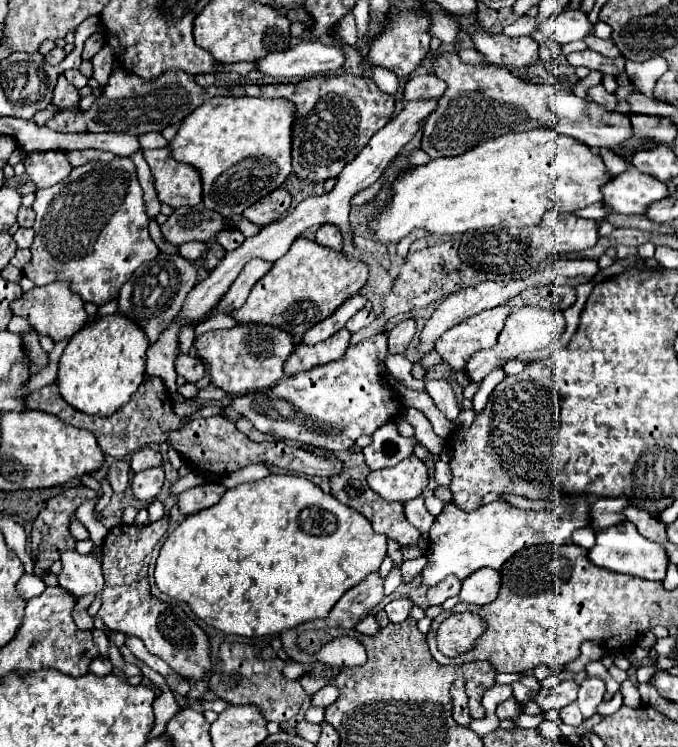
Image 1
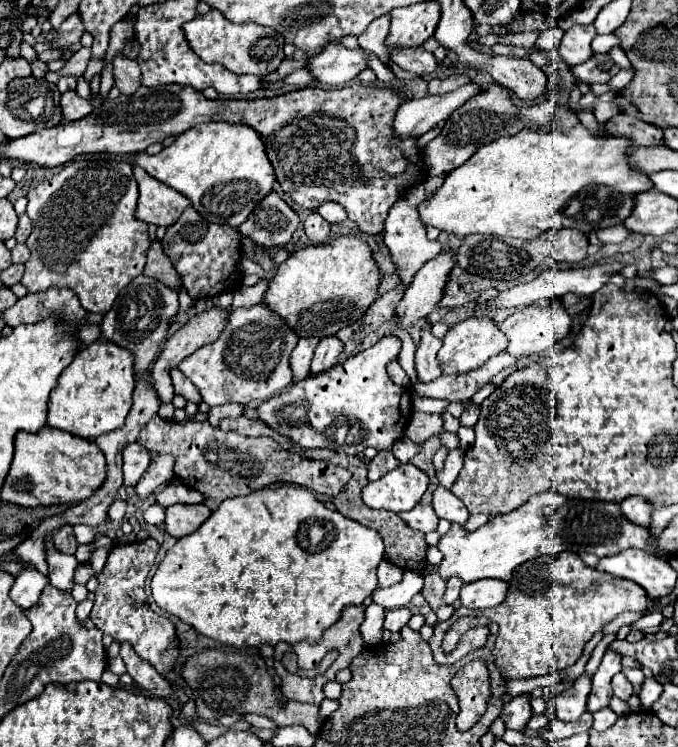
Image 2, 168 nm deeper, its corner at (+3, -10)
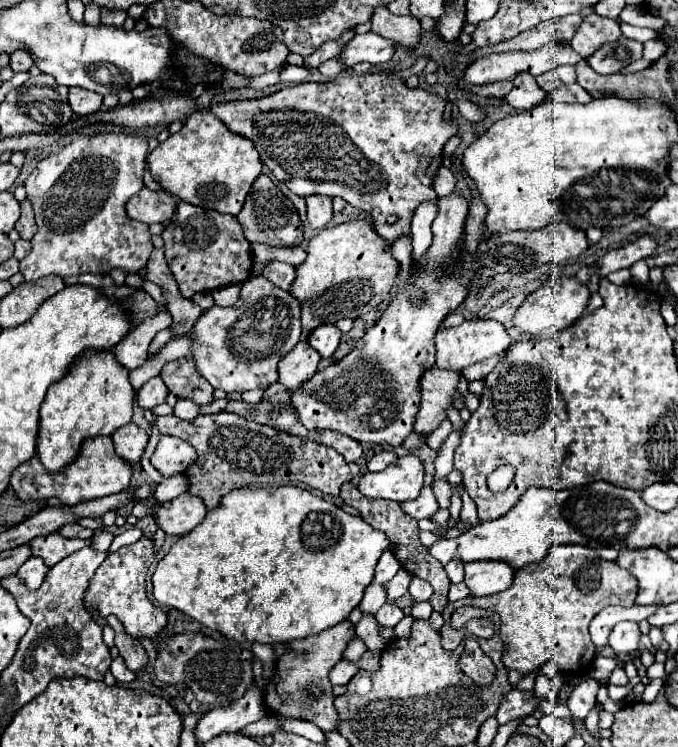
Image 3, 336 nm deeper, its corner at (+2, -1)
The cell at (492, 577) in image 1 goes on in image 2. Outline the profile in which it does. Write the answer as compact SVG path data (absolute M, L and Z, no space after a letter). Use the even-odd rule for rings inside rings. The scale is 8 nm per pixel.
M481 580L473 584L463 584L461 604L471 610L493 608L505 600L507 584L501 580Z

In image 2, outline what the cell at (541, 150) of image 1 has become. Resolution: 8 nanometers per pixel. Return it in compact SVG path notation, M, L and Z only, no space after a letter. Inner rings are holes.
M577 126L567 134L557 130L521 130L515 136L505 136L481 146L473 158L457 170L451 170L445 176L443 186L417 206L419 218L425 228L433 226L459 238L467 234L485 234L523 240L533 240L545 230L579 228L587 232L595 230L595 226L619 224L629 216L633 194L653 188L647 174L639 174L627 164L627 148L629 142L625 138L597 142L585 126ZM601 186L609 188L609 206L613 206L613 210L603 212L597 218L597 224L587 218L575 220L565 214L575 196L581 198L585 192Z

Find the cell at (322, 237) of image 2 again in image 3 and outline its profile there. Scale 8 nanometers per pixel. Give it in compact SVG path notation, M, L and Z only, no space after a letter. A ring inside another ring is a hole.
M324 195L306 197L308 203L308 223L314 229L324 229L332 219L332 199Z

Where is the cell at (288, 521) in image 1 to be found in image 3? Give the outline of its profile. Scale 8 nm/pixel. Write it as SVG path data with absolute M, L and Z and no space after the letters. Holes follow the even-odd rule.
M286 485L286 487L268 487L268 489L236 489L234 493L228 493L220 507L212 509L204 521L200 525L196 525L188 535L180 537L172 549L168 551L168 555L158 563L154 575L152 575L152 583L154 583L154 597L158 603L164 603L164 605L170 605L178 611L182 611L184 615L196 619L198 623L222 633L226 639L234 639L234 641L258 641L258 643L270 643L270 645L276 645L278 641L294 641L294 639L304 639L304 637L310 637L310 635L316 635L324 629L330 629L334 627L336 623L344 621L350 611L354 607L358 607L358 603L362 601L362 595L364 595L364 589L372 583L374 579L374 569L376 569L376 563L378 559L382 557L382 553L390 547L388 543L388 537L382 535L382 531L376 531L372 525L368 525L362 517L354 517L354 515L348 515L344 513L340 507L332 505L332 503L326 503L322 497L316 497L312 495L310 491L306 489L300 489L300 487L292 487L292 485Z

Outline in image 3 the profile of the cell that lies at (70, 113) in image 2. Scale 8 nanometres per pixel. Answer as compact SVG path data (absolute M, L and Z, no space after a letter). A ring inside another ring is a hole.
M70 89L70 95L68 95L68 103L76 117L98 113L102 107L102 99L104 97L100 93L90 93L86 89Z

